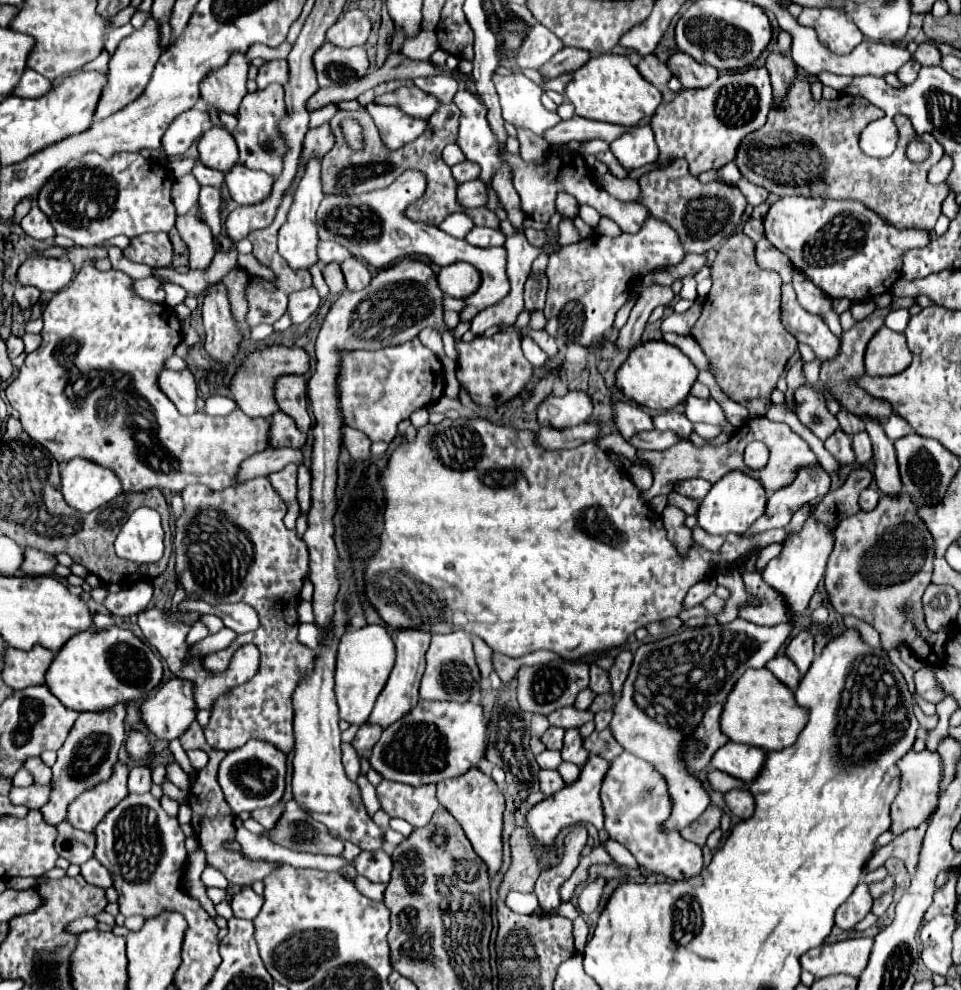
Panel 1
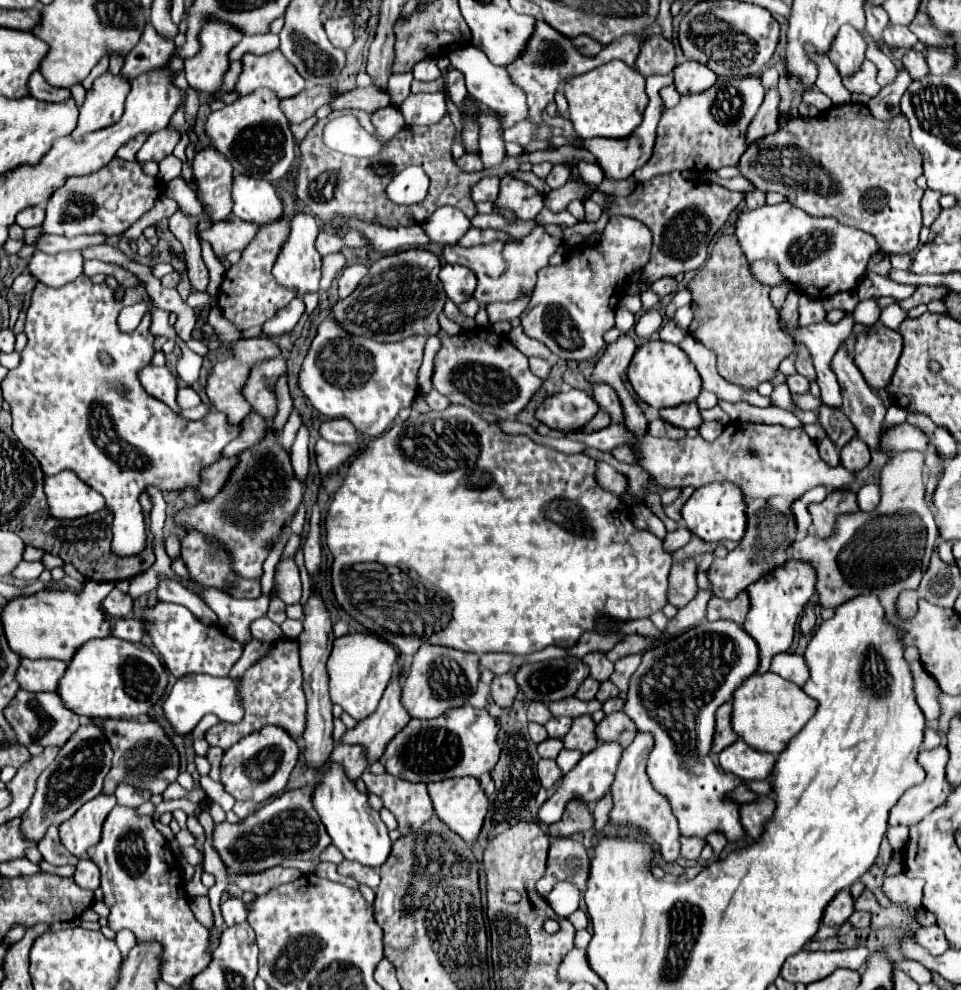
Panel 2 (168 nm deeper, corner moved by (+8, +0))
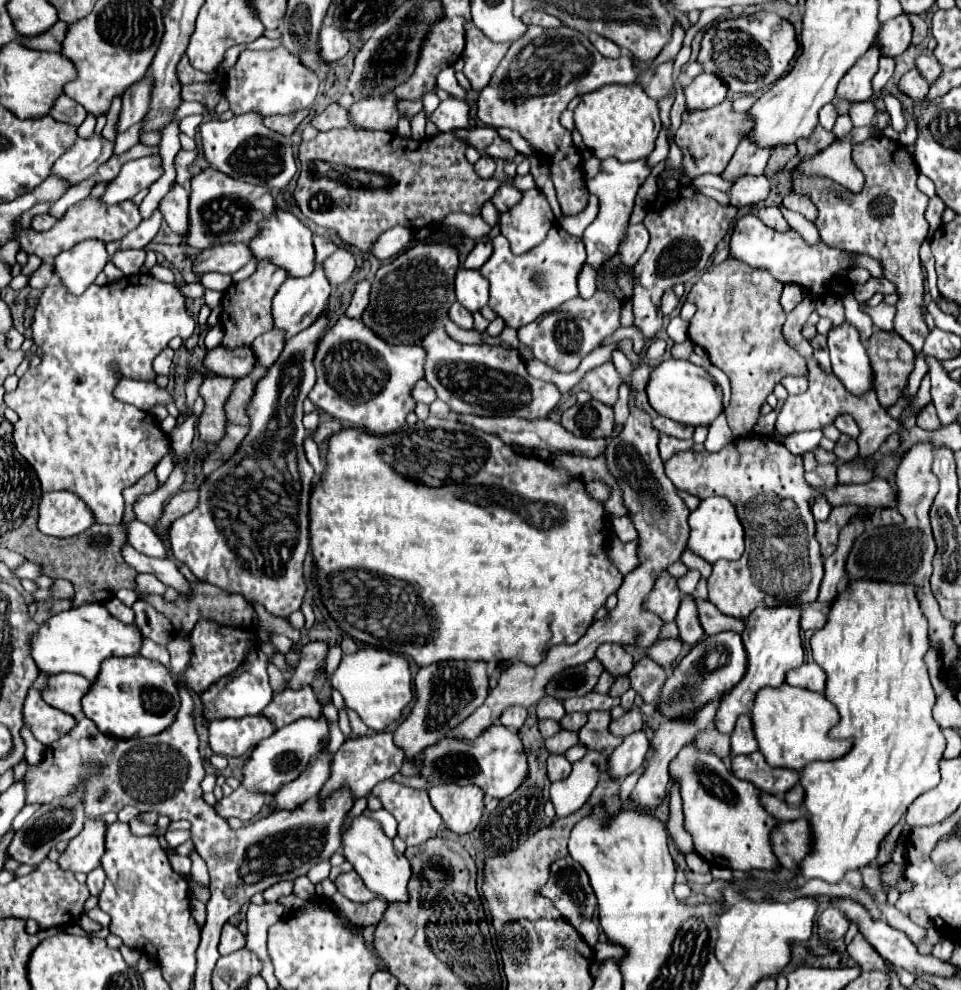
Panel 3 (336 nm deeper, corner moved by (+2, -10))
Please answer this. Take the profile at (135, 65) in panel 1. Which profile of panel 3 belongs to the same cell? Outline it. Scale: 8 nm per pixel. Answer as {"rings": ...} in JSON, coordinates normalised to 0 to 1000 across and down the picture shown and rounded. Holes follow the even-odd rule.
{"rings":[[[97,135],[91,141],[80,139],[78,147],[57,164],[53,176],[78,188],[97,178],[101,170],[116,160],[116,156],[118,156],[118,143],[111,143],[107,137]]]}

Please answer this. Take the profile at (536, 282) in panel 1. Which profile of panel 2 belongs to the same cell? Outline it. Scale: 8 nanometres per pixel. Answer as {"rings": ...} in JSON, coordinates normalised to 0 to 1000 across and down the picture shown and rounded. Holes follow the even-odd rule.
{"rings":[[[542,297],[542,301],[528,305],[528,307],[509,307],[507,315],[509,315],[509,323],[511,327],[517,323],[534,323],[538,319],[544,317],[544,313],[550,309],[550,297]]]}

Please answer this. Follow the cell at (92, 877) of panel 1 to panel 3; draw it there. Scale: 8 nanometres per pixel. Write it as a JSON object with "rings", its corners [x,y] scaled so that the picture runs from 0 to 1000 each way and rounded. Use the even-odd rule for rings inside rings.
{"rings":[[[101,875],[97,881],[91,883],[91,897],[95,901],[95,905],[103,905],[107,899],[107,889],[109,889],[109,881],[105,875]]]}

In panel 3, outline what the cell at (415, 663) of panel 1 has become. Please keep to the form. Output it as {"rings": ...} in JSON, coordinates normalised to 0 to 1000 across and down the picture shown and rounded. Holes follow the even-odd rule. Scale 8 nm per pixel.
{"rings":[[[394,739],[388,743],[376,743],[376,745],[363,745],[357,749],[353,760],[347,764],[344,770],[344,784],[340,786],[340,792],[336,792],[332,800],[332,808],[342,806],[347,800],[361,796],[367,806],[378,806],[386,800],[386,796],[399,788],[405,788],[409,782],[415,780],[419,772],[419,760],[409,752],[407,739]]]}

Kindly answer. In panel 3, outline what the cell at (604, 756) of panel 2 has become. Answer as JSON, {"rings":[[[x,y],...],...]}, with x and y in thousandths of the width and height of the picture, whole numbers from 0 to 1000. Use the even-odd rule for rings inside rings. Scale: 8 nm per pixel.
{"rings":[[[659,739],[657,743],[650,743],[648,752],[642,754],[636,762],[634,774],[636,774],[636,784],[638,786],[650,786],[659,778],[663,778],[675,758],[675,745],[673,739]]]}

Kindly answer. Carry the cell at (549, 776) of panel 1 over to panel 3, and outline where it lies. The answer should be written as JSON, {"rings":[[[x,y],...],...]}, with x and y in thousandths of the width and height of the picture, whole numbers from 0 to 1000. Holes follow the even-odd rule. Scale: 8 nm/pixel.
{"rings":[[[573,762],[571,764],[571,768],[569,768],[569,782],[571,782],[573,790],[590,786],[592,780],[594,780],[594,772],[588,768],[586,762]]]}

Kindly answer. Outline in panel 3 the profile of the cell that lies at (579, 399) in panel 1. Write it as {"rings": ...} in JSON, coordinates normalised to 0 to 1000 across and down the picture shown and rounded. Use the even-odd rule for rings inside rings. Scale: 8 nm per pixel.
{"rings":[[[613,404],[609,408],[594,410],[584,428],[588,434],[607,442],[636,442],[640,432],[638,412],[632,408],[623,408],[623,404]]]}

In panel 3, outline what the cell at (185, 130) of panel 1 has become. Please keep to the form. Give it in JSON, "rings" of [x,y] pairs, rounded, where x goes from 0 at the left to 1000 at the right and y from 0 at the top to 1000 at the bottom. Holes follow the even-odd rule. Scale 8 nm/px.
{"rings":[[[151,158],[143,162],[134,162],[126,168],[124,176],[111,184],[105,204],[109,208],[120,208],[130,202],[136,202],[145,192],[155,190],[170,176],[165,158]]]}

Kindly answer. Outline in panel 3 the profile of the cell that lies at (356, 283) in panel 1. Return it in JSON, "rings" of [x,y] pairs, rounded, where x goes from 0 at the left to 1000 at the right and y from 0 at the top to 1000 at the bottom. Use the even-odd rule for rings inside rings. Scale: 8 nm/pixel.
{"rings":[[[382,283],[371,287],[367,303],[365,303],[363,311],[361,311],[361,319],[365,319],[365,321],[376,321],[378,319],[382,307],[384,307],[384,293],[386,293],[386,287]]]}

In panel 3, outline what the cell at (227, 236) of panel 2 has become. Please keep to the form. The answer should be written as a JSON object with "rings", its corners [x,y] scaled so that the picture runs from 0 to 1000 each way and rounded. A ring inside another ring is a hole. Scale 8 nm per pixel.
{"rings":[[[228,246],[211,253],[201,265],[201,277],[209,281],[215,275],[242,277],[253,267],[261,263],[261,253],[257,246]]]}

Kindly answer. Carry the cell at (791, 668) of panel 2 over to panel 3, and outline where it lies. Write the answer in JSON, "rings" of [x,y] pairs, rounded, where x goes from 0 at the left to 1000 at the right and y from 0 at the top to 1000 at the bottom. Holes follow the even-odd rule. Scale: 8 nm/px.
{"rings":[[[838,669],[836,673],[831,673],[819,681],[819,691],[834,693],[834,695],[848,697],[848,699],[856,699],[858,697],[858,685],[861,683],[858,683],[856,675],[852,675],[852,671]]]}

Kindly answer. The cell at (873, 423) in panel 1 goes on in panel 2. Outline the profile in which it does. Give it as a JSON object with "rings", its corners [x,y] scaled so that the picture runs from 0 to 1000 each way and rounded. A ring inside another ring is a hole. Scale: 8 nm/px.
{"rings":[[[879,347],[869,358],[865,370],[867,370],[867,376],[871,378],[871,384],[873,384],[873,390],[875,390],[875,398],[877,398],[875,414],[888,426],[888,430],[892,434],[892,440],[904,451],[904,455],[906,457],[915,457],[917,455],[917,438],[919,438],[919,420],[921,420],[921,410],[919,410],[917,402],[902,390],[902,386],[898,384],[894,372],[890,370],[888,362],[883,360]]]}

